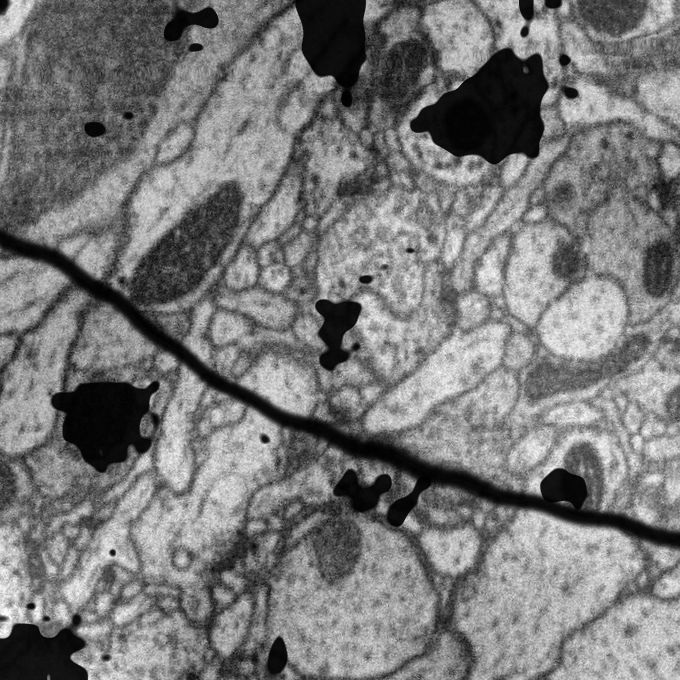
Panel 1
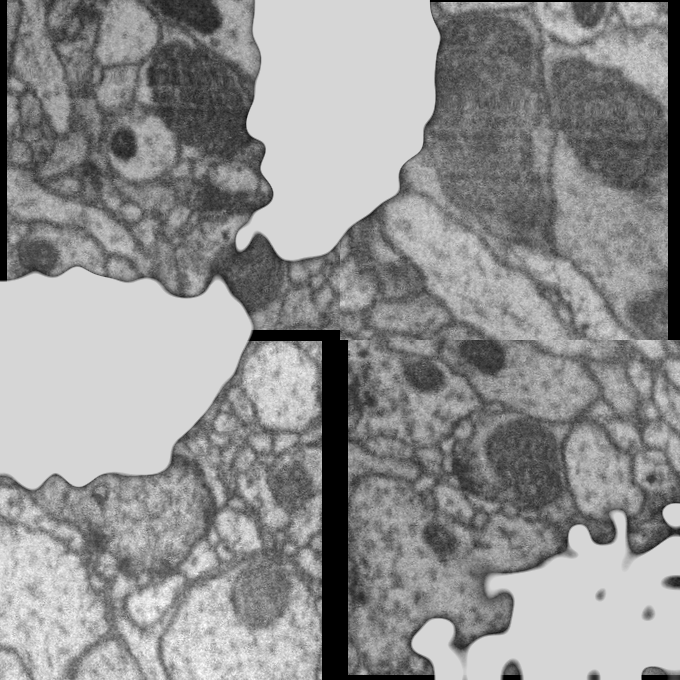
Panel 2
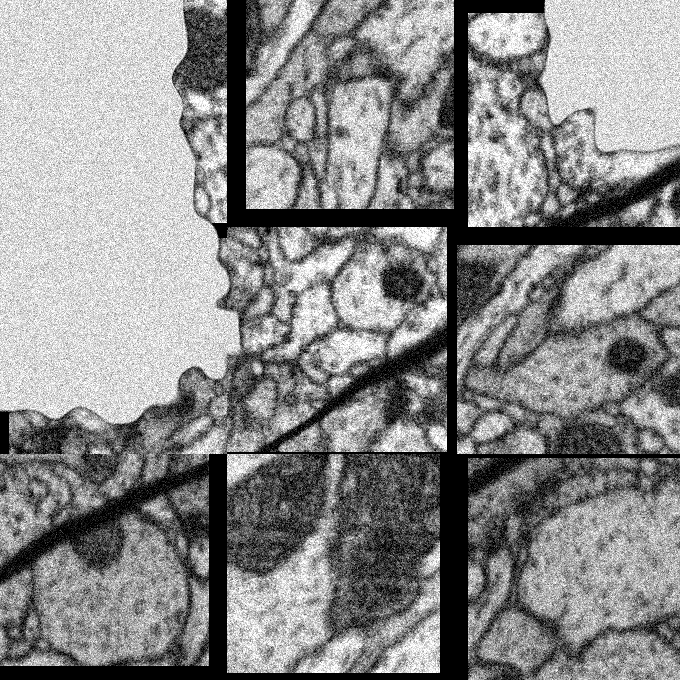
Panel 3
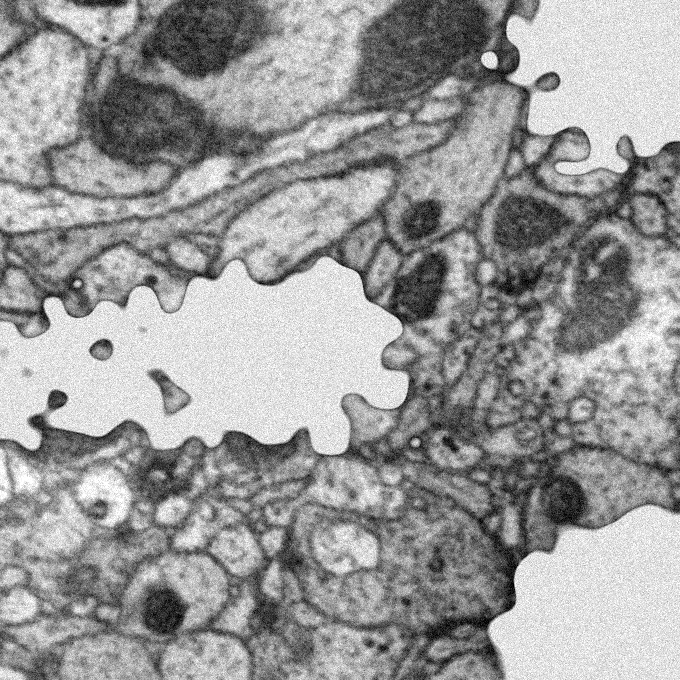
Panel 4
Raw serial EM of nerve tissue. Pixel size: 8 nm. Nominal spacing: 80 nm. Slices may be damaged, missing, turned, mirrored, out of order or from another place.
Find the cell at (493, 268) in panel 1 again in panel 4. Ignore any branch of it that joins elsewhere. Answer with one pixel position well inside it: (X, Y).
(236, 548)

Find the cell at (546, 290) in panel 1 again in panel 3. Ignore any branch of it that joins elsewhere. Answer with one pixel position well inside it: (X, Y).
(373, 294)

